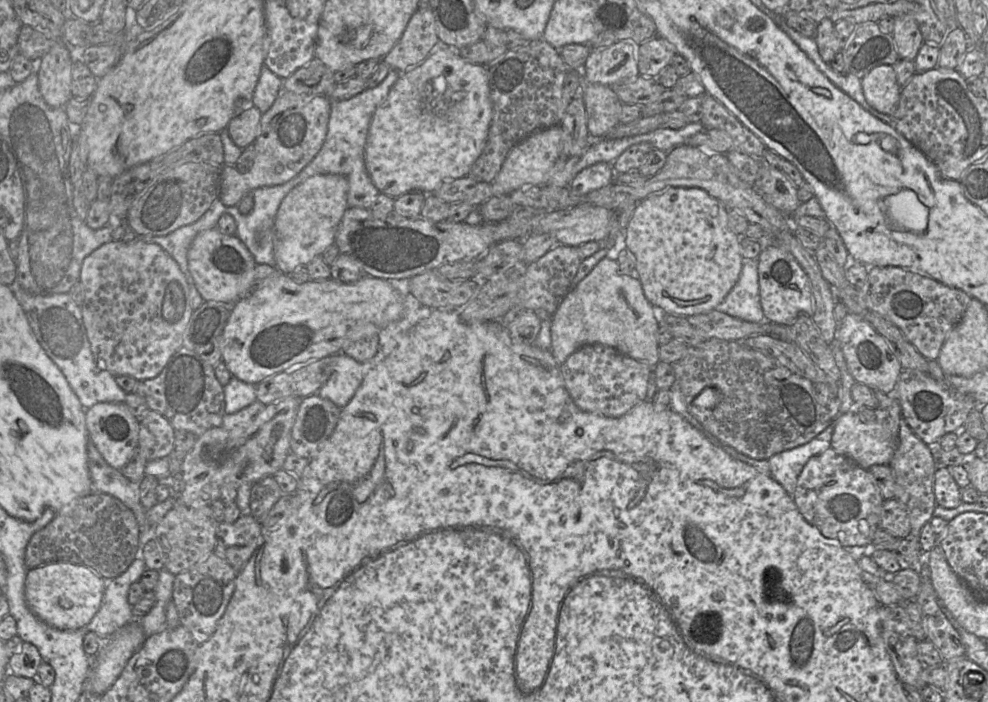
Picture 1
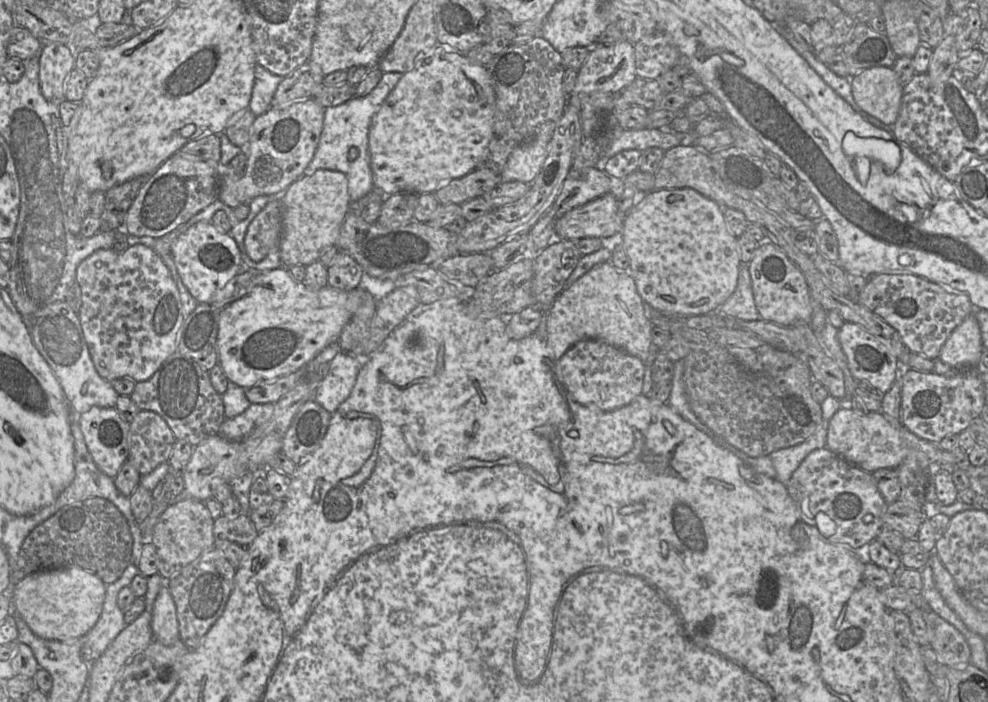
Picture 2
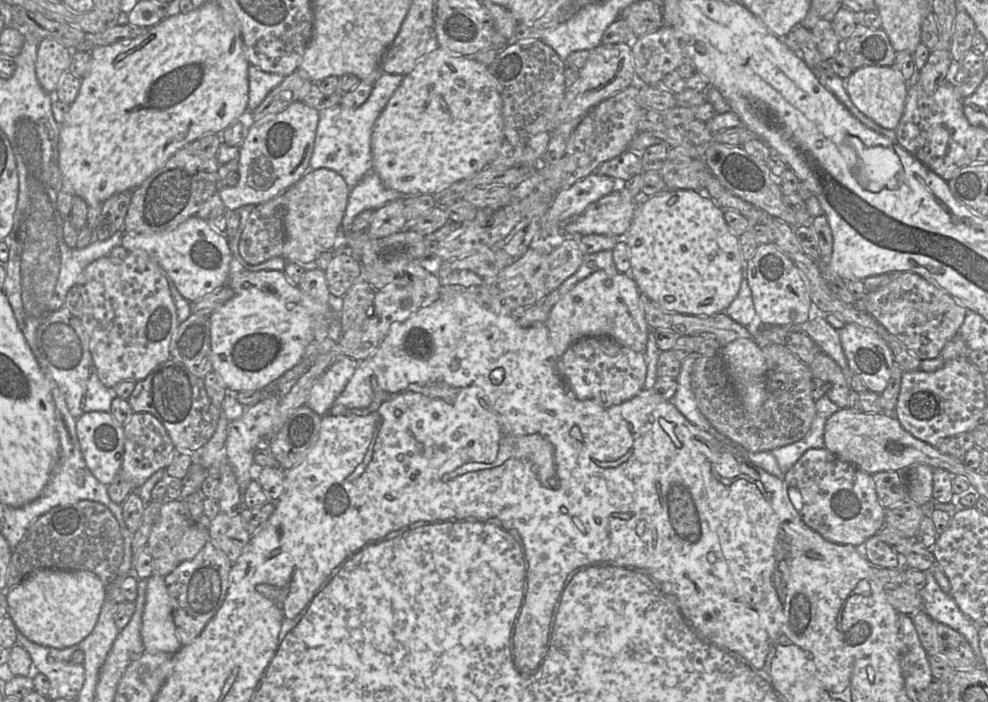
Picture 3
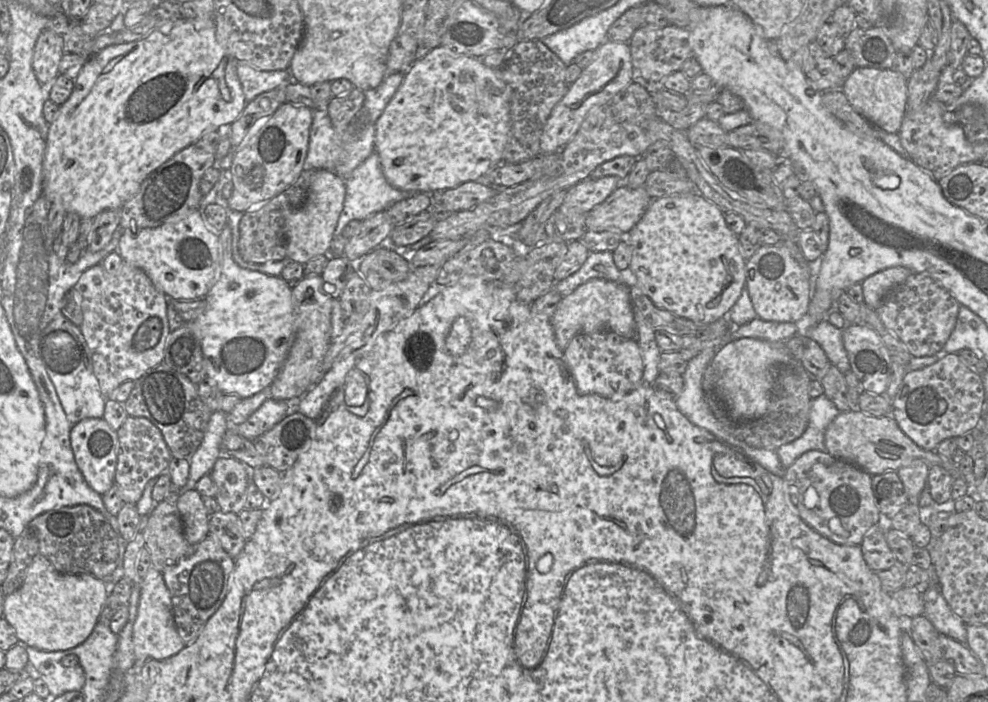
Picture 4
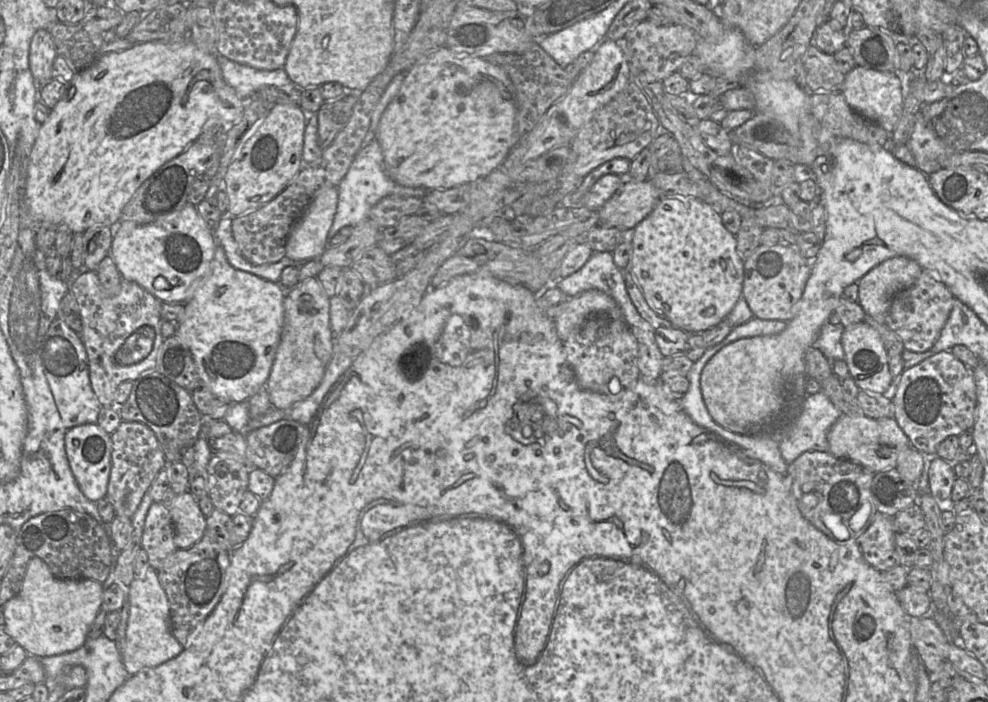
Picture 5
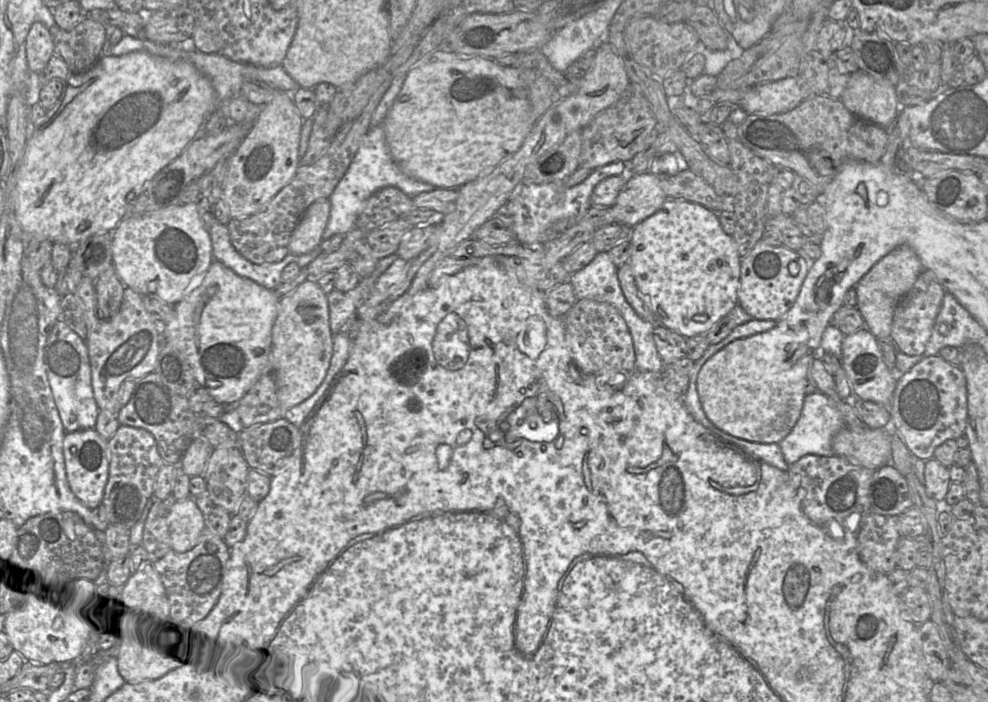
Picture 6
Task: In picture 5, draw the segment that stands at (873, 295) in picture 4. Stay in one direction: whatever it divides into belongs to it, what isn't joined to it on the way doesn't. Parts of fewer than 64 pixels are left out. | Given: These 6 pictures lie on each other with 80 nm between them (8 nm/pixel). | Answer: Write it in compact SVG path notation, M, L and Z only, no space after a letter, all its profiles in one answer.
M907 256L889 258L858 281L858 303L867 316L883 325L893 297L911 287L922 271L922 267Z

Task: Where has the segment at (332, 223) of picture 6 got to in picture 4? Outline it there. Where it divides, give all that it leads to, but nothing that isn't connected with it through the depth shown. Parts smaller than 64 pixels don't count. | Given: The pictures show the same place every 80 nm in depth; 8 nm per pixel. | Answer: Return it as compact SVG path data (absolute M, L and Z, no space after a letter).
M375 151L353 170L351 175L345 180L345 186L344 205L334 230L334 237L339 236L350 221L363 221L377 212L386 210L389 206L402 199L422 193L400 190L392 186L383 174L380 158Z

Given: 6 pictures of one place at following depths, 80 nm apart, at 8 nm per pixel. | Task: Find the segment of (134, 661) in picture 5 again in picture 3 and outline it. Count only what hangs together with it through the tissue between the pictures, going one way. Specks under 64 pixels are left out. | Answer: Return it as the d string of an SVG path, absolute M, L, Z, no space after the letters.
M157 573L147 579L141 639L145 650L150 653L175 654L182 647L176 633L171 599L164 578Z

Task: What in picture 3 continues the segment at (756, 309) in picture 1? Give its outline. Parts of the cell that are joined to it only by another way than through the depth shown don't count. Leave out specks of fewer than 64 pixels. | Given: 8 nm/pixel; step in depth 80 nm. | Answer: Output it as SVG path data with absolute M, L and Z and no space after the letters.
M743 272L740 288L736 297L724 312L735 322L747 327L751 337L758 337L762 324L757 320L746 272Z

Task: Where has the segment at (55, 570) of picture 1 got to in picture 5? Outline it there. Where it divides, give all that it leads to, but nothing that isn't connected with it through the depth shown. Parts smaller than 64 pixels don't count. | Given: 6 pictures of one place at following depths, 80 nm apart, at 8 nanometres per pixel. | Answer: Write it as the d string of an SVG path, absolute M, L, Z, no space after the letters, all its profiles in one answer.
M40 558L30 560L19 593L2 607L8 634L23 647L28 656L37 658L60 655L80 648L101 610L104 588L90 579L56 578Z

